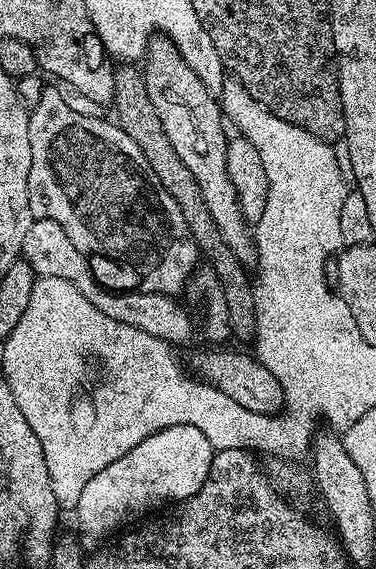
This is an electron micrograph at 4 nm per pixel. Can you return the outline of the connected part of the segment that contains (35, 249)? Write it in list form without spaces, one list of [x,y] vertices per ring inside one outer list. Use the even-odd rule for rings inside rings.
[[[42,217],[36,219],[26,234],[22,252],[23,260],[30,263],[37,277],[53,277],[66,279],[102,311],[102,315],[110,315],[110,319],[118,319],[118,323],[127,323],[130,327],[138,327],[138,331],[146,331],[146,335],[154,335],[168,342],[173,347],[181,347],[192,337],[192,321],[188,313],[176,302],[175,296],[167,293],[141,293],[139,291],[117,291],[106,285],[99,285],[88,266],[88,260],[70,243],[70,235],[54,223],[54,219]]]

